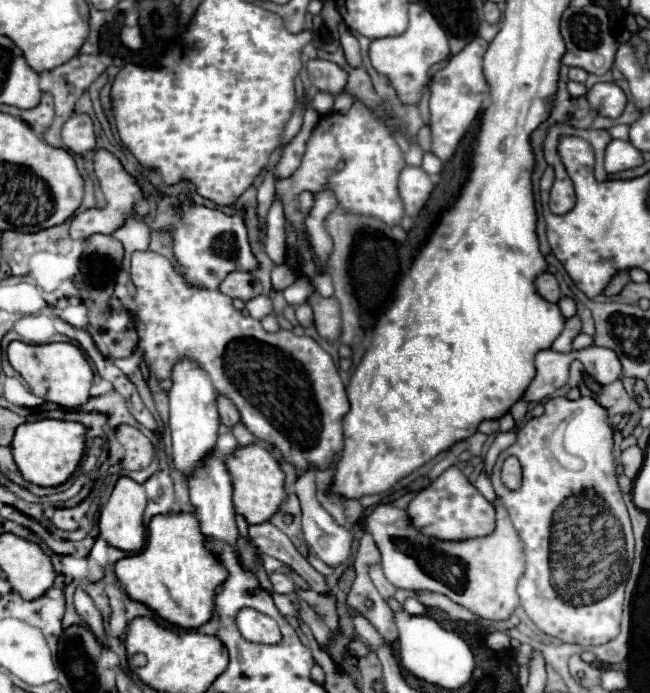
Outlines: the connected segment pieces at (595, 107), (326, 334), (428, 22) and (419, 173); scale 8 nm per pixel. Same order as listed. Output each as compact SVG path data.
M599 82L587 92L587 102L595 114L607 118L619 118L625 110L625 92L615 82Z
M313 294L309 298L309 304L315 310L315 328L319 334L327 340L337 340L341 330L339 302L335 298L321 298L319 294Z
M419 4L409 6L409 28L403 34L393 38L377 38L371 42L369 48L369 58L373 68L391 80L399 98L405 104L417 104L423 86L429 84L427 70L433 64L445 60L447 54L449 54L449 42L443 28L437 24L433 14Z
M407 166L399 176L399 194L405 204L405 212L415 218L417 212L425 206L433 190L433 182L423 168Z

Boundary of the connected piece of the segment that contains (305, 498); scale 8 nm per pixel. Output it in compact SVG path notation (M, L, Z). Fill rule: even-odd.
M309 470L307 474L303 474L303 476L297 478L297 482L295 482L295 492L297 492L297 496L299 496L299 500L301 500L301 508L303 508L303 512L301 512L303 538L305 538L305 542L309 544L309 548L311 548L325 564L329 564L329 566L345 564L347 558L351 556L353 534L351 534L347 528L339 526L339 524L321 508L321 504L317 502L317 498L315 498L315 472L313 472L313 470Z

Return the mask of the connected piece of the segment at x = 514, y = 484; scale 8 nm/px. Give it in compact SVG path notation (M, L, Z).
M509 456L503 464L503 484L509 490L517 490L521 486L521 464L515 456Z

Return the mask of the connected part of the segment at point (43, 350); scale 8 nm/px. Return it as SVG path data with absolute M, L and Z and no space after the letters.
M11 342L7 348L7 356L11 366L23 376L23 380L31 386L33 394L45 402L53 402L57 406L75 408L85 404L91 394L93 370L85 358L85 354L71 342L55 342L45 346L35 346L27 342Z

